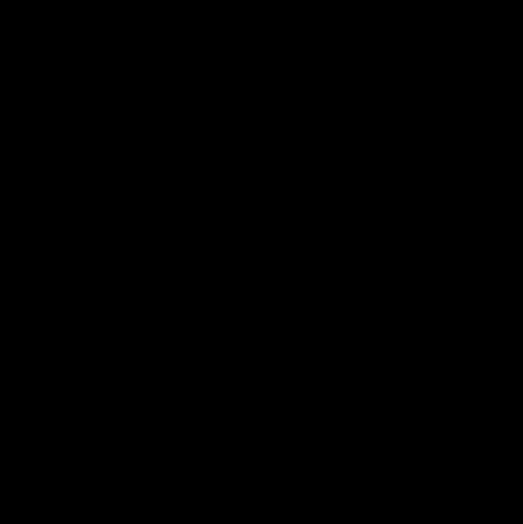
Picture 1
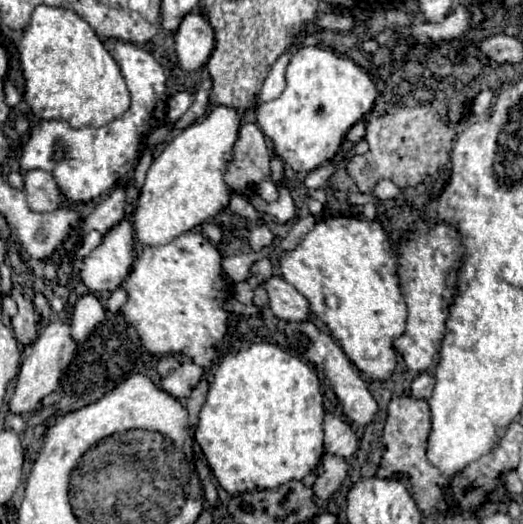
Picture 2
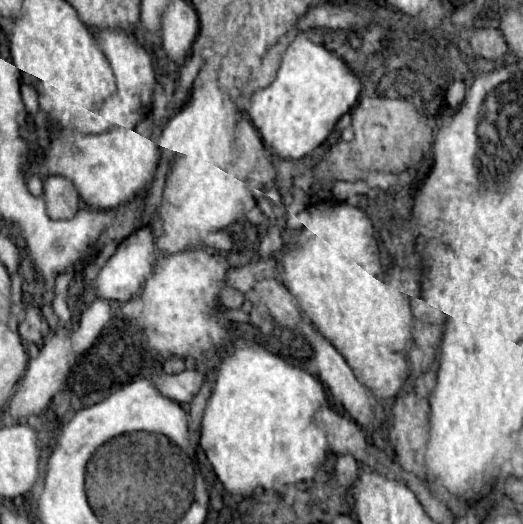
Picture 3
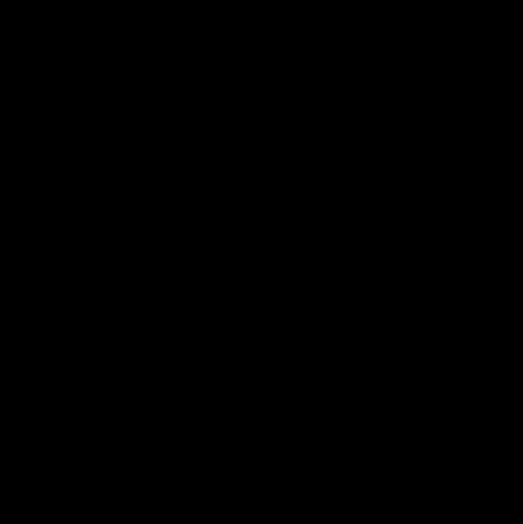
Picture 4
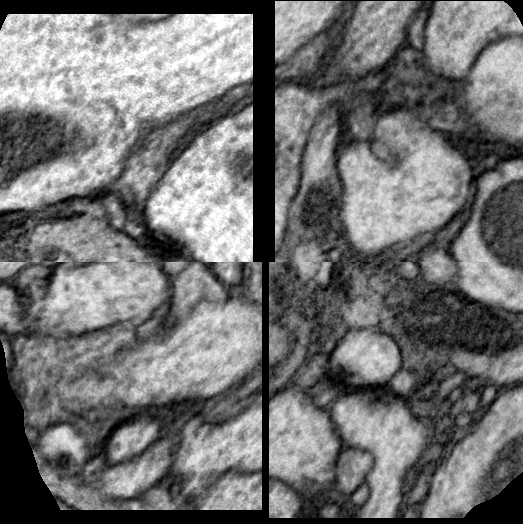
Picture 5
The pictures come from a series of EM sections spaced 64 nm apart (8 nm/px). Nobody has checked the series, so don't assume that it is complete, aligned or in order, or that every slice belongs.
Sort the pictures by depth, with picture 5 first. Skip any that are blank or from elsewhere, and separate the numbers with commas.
5, 3, 2

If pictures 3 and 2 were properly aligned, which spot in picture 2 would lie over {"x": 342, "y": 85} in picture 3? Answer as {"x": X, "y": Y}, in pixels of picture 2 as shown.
{"x": 355, "y": 91}

